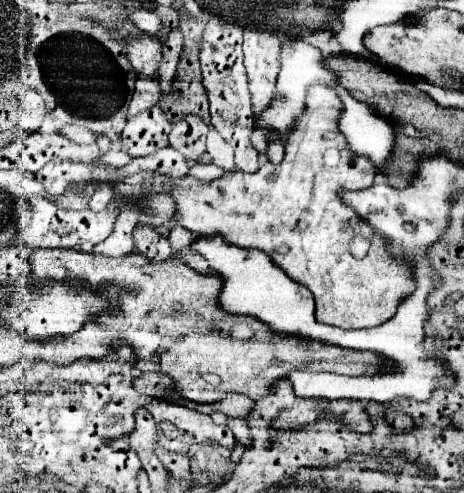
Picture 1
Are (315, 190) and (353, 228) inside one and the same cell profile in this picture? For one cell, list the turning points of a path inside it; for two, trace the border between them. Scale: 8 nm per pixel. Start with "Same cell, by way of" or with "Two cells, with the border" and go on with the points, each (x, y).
Same cell, by way of (315, 230)

